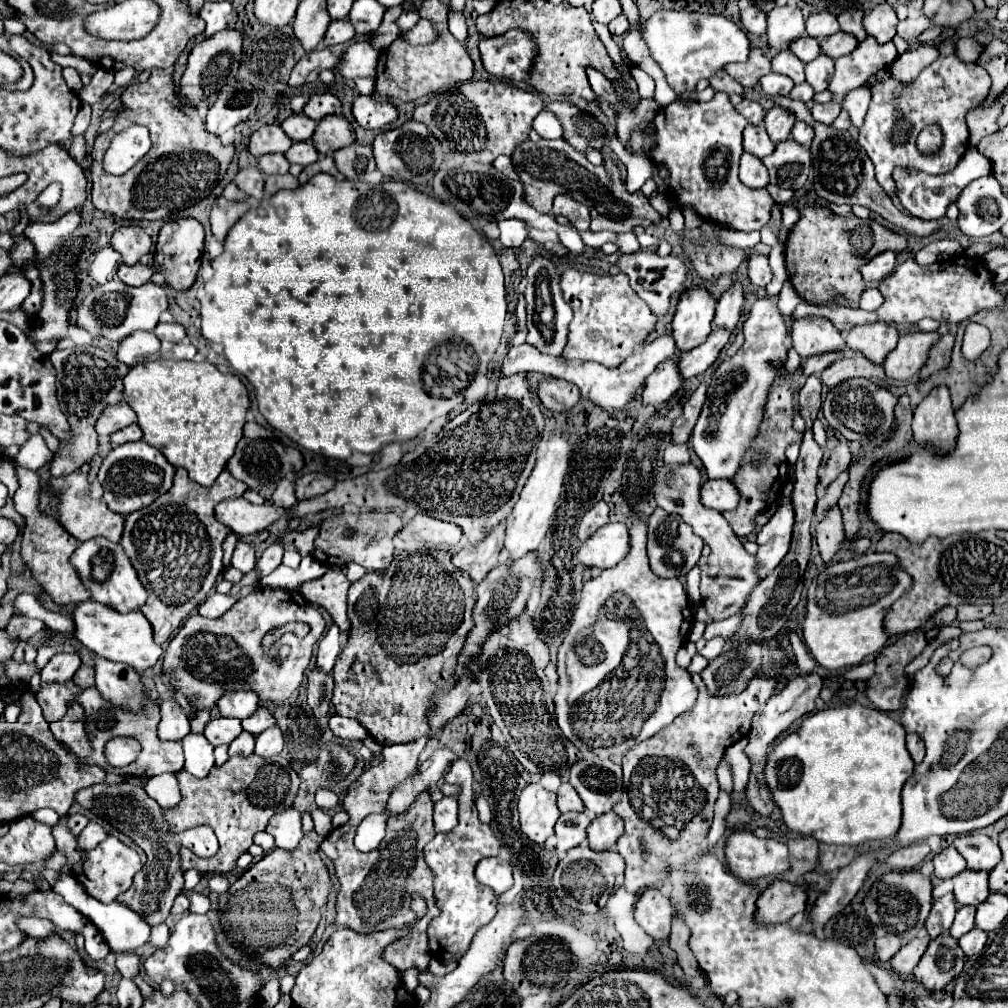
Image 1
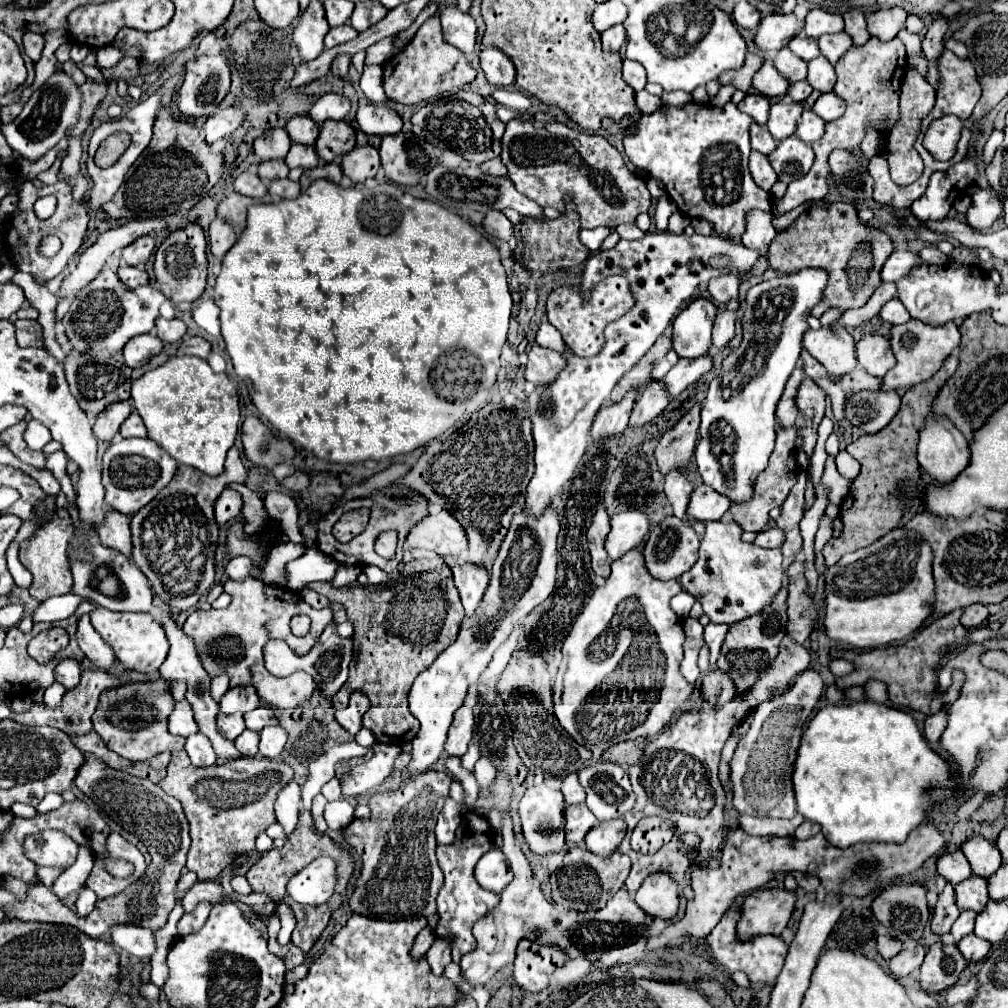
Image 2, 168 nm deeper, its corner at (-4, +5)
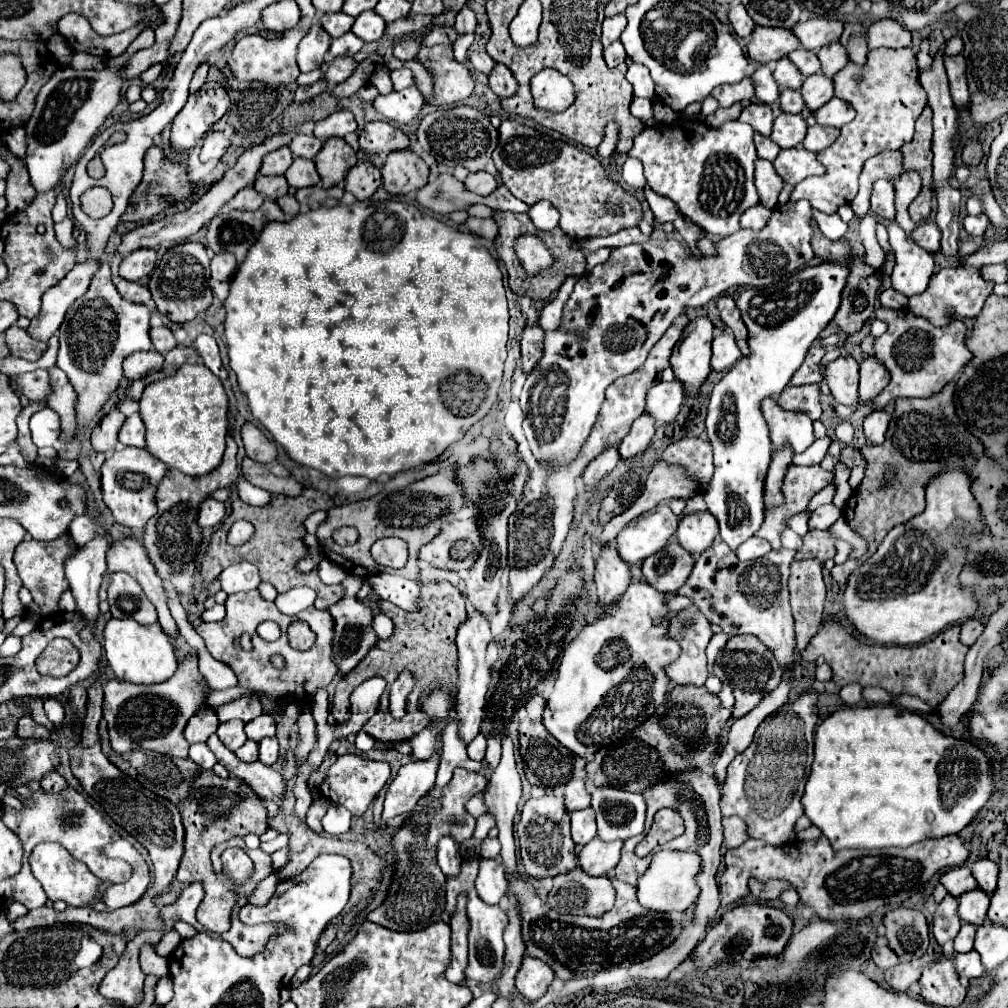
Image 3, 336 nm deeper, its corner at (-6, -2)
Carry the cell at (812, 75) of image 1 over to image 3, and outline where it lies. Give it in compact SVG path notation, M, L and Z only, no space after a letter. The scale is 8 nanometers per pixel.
M822 73L806 77L800 91L802 91L802 97L806 101L806 107L812 111L816 111L818 107L822 107L824 103L828 103L834 97L832 79L824 77Z

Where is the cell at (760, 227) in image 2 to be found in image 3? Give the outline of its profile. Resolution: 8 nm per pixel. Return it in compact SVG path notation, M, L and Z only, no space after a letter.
M756 205L756 207L750 207L742 219L740 219L740 225L744 229L752 229L752 231L760 231L764 229L764 223L768 223L768 219L772 217L772 211L766 209L764 205Z

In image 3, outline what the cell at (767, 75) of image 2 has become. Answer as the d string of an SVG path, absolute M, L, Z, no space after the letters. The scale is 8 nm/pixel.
M762 65L760 69L756 69L752 73L752 81L754 81L754 89L756 89L756 99L760 103L774 103L780 97L780 87L776 83L776 79L772 79L772 71Z

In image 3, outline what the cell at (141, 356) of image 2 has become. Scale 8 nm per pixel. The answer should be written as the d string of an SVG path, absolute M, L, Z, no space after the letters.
M154 349L138 351L128 355L128 359L124 359L124 375L130 381L136 381L136 379L142 379L148 371L158 371L162 363L164 363L164 357L158 351Z

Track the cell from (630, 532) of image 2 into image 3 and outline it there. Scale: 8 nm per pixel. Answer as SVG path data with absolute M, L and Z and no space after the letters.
M666 503L656 505L652 511L636 517L624 531L620 531L616 543L618 543L618 555L626 563L640 563L646 557L658 553L668 539L676 533L678 517L672 513L672 509Z

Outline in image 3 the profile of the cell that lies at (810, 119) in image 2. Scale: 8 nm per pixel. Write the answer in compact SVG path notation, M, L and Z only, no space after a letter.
M816 123L816 125L808 127L808 133L806 133L806 137L804 137L802 143L804 143L804 149L818 153L818 151L830 147L838 139L838 135L840 135L840 129L836 129L836 127L824 127L824 125Z

